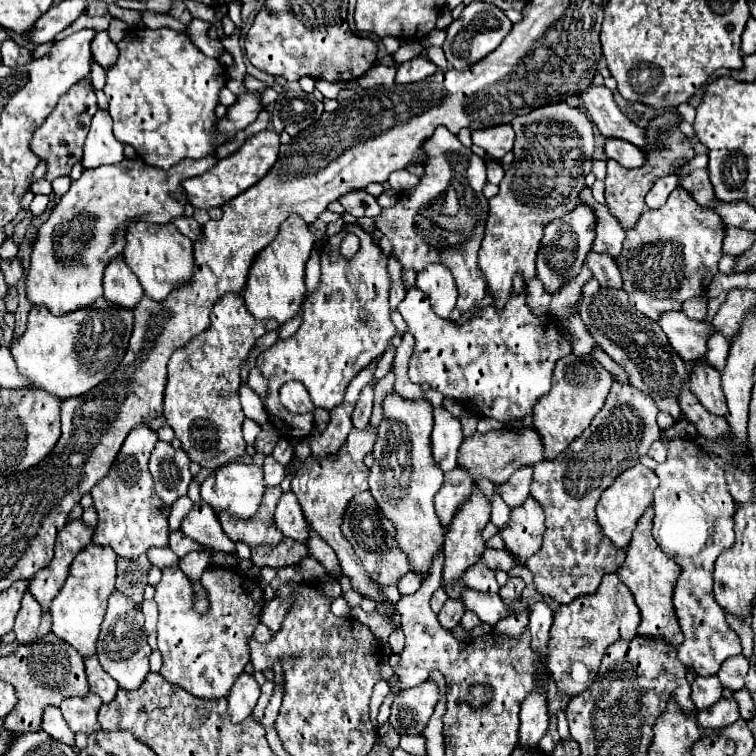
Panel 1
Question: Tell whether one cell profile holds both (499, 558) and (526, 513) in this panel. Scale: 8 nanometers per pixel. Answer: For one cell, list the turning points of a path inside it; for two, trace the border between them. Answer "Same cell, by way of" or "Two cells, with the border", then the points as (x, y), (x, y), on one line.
Two cells, with the border (505, 548), (508, 549), (508, 551), (513, 552), (514, 555), (517, 555), (522, 563)

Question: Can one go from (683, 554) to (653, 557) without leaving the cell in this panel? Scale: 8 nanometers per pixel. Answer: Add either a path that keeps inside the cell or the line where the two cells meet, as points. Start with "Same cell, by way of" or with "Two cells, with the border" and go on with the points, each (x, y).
Two cells, with the border (653, 518), (651, 532), (654, 539), (668, 557), (674, 558), (679, 567), (679, 575), (676, 579), (673, 595)

